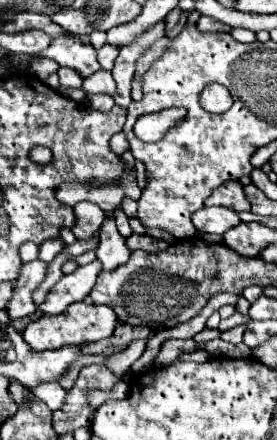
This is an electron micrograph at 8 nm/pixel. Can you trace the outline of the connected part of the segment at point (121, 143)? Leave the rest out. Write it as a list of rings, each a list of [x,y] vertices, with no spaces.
[[[123,132],[112,136],[112,140],[110,140],[110,148],[112,148],[116,154],[124,154],[124,152],[128,150],[128,140]]]

